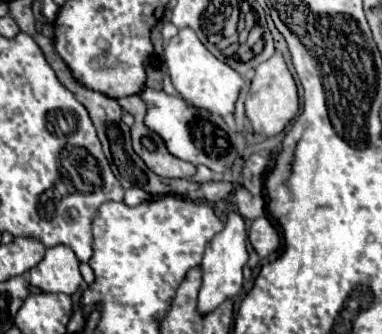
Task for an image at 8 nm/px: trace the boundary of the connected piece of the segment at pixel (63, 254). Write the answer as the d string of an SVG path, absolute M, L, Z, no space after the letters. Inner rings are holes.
M56 245L46 251L44 259L28 271L30 285L44 293L64 293L74 295L82 285L82 275L78 269L76 255L64 245Z

